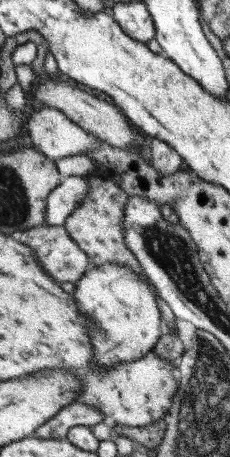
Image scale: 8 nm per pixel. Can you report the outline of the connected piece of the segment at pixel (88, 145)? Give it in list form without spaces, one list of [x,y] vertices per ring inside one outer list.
[[[55,107],[33,108],[25,126],[33,145],[51,160],[80,156],[100,147],[94,135],[70,121]]]

